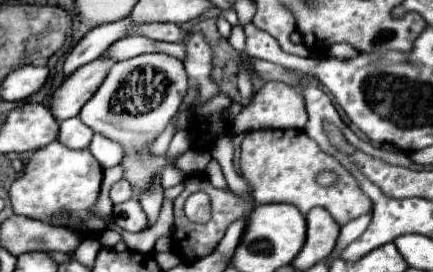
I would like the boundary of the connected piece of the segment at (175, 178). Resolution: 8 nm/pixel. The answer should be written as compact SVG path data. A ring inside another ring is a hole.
M168 166L168 168L164 168L164 172L162 172L162 186L164 186L164 190L166 190L166 188L172 188L172 186L180 184L184 178L186 178L186 174L184 174L182 170L178 170L178 168L174 168L174 166Z

